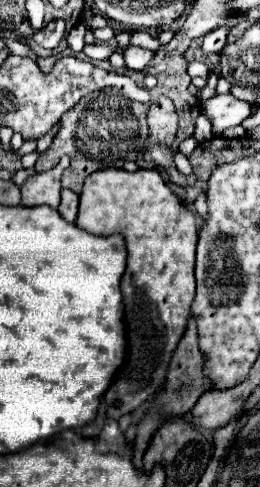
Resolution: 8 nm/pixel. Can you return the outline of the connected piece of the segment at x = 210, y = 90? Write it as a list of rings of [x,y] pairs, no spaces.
[[[210,72],[209,75],[210,76],[207,80],[206,86],[197,93],[197,97],[201,101],[209,100],[210,98],[216,96],[217,94],[216,85],[217,85],[219,77],[213,72]]]

